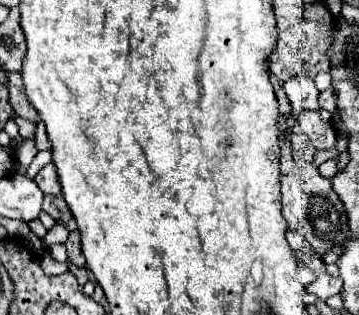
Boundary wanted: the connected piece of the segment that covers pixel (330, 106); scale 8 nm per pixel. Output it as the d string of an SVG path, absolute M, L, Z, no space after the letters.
M328 88L328 90L324 90L324 92L320 94L320 106L322 106L324 110L328 110L330 114L336 112L336 94L332 92L332 88Z

